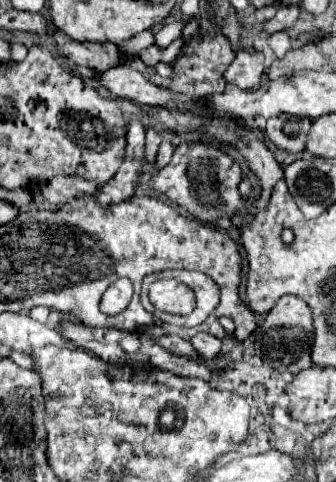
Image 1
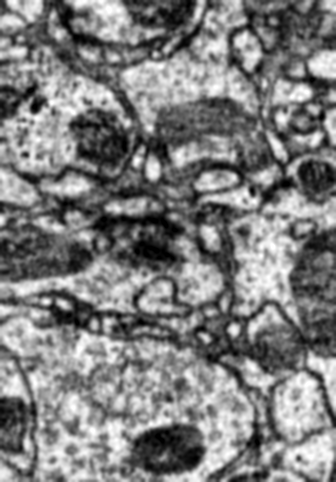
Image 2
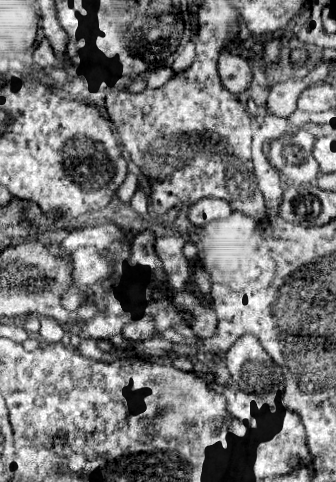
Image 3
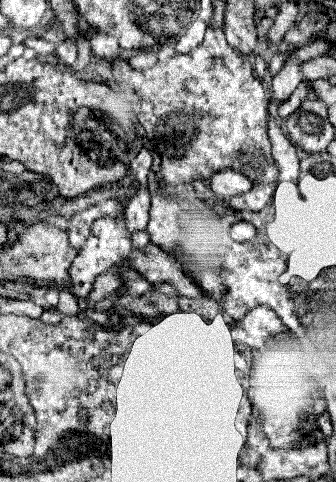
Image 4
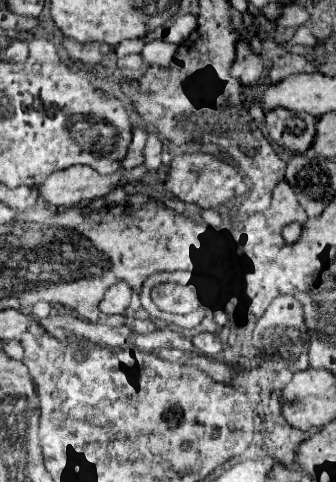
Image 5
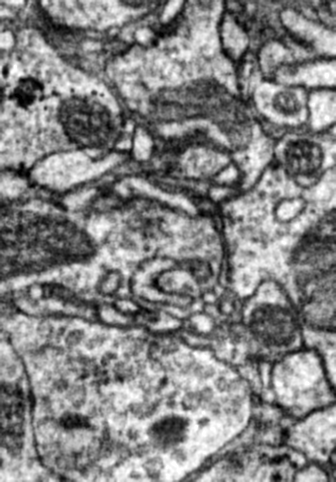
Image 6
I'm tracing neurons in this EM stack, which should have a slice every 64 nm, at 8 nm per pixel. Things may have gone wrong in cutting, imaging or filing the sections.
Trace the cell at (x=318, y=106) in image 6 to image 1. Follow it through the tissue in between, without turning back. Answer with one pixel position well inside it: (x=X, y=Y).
(x=330, y=135)

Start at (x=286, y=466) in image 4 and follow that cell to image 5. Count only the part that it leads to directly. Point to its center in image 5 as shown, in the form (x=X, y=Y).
(x=327, y=455)

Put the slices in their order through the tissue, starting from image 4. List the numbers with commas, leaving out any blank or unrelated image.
4, 3, 2, 6, 5, 1

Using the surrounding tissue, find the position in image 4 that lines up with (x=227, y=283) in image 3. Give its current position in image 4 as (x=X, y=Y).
(x=242, y=253)

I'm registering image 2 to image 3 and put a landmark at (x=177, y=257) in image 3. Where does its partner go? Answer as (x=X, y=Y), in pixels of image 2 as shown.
(x=192, y=228)

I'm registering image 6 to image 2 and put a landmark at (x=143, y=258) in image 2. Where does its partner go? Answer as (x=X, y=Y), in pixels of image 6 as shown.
(x=135, y=242)

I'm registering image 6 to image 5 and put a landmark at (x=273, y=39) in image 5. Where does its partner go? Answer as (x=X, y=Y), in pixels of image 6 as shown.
(x=258, y=19)

